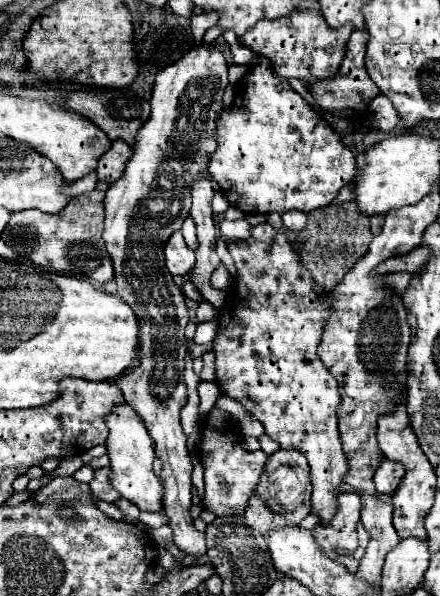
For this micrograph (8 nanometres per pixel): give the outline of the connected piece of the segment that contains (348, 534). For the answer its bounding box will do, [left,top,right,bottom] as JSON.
[313,492,361,572]

